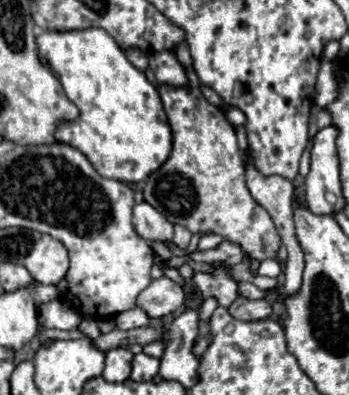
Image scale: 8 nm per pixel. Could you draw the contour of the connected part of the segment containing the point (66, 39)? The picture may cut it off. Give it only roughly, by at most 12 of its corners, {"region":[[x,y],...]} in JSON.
{"region":[[104,29],[42,31],[80,111],[54,135],[102,177],[168,159],[160,95]]}

